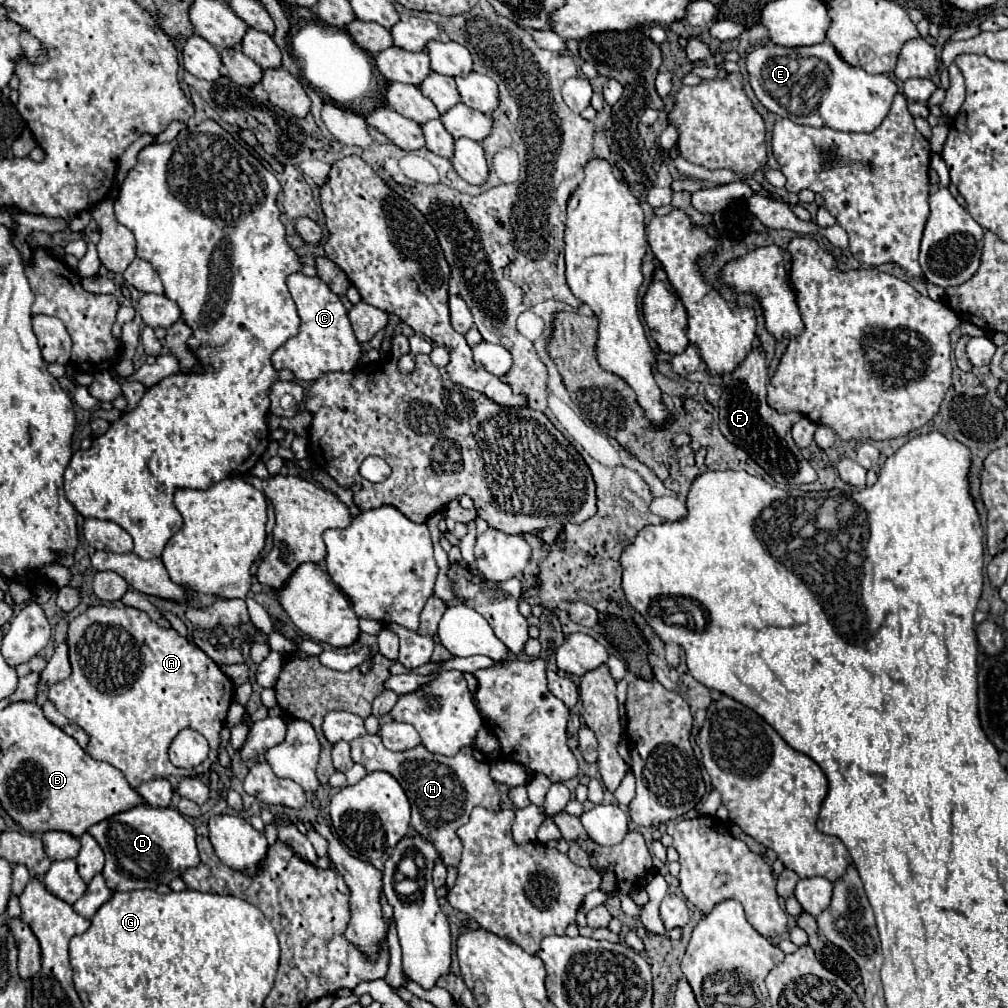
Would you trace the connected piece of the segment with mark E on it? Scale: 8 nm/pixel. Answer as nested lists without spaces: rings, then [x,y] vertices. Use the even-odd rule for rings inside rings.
[[[829,42],[815,46],[783,48],[759,46],[747,54],[749,82],[759,102],[781,118],[813,128],[833,128],[843,132],[873,132],[889,114],[895,82],[885,74],[867,74],[863,68],[851,68],[841,62]],[[801,60],[813,60],[813,70],[801,70]]]

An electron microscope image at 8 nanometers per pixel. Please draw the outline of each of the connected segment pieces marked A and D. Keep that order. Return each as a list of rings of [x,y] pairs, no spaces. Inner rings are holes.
[[[101,604],[87,608],[83,614],[79,614],[69,624],[67,646],[73,674],[49,690],[49,700],[63,716],[79,724],[89,734],[89,756],[119,768],[133,788],[137,788],[145,780],[165,776],[195,778],[197,774],[203,774],[211,768],[211,764],[217,760],[219,730],[227,718],[235,686],[203,650],[189,644],[187,638],[179,636],[175,630],[165,630],[157,626],[145,612],[119,604]],[[183,728],[193,728],[199,734],[203,734],[211,748],[207,760],[191,770],[175,768],[167,756],[169,744]]]
[[[135,806],[91,826],[89,834],[105,852],[105,868],[101,874],[111,890],[155,890],[159,884],[169,884],[187,868],[201,862],[195,846],[195,828],[173,808]]]

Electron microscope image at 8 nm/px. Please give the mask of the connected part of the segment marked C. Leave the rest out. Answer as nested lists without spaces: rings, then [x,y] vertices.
[[[301,272],[291,274],[287,278],[289,292],[297,304],[301,316],[299,334],[289,338],[271,358],[277,370],[287,368],[295,374],[297,380],[317,380],[327,372],[349,372],[353,370],[360,357],[360,345],[355,338],[347,310],[337,294],[329,290],[329,286],[321,278],[309,278]]]

